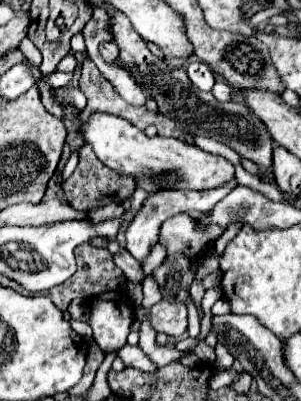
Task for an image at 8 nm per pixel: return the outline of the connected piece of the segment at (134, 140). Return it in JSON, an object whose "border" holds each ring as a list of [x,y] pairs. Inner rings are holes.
{"border":[[[76,109],[72,113],[72,121],[84,143],[94,149],[104,165],[120,175],[132,175],[136,179],[136,187],[144,189],[148,195],[166,189],[214,189],[234,177],[234,165],[228,159],[206,153],[176,137],[146,137],[138,127],[116,115],[92,111],[84,121],[82,111]]]}

